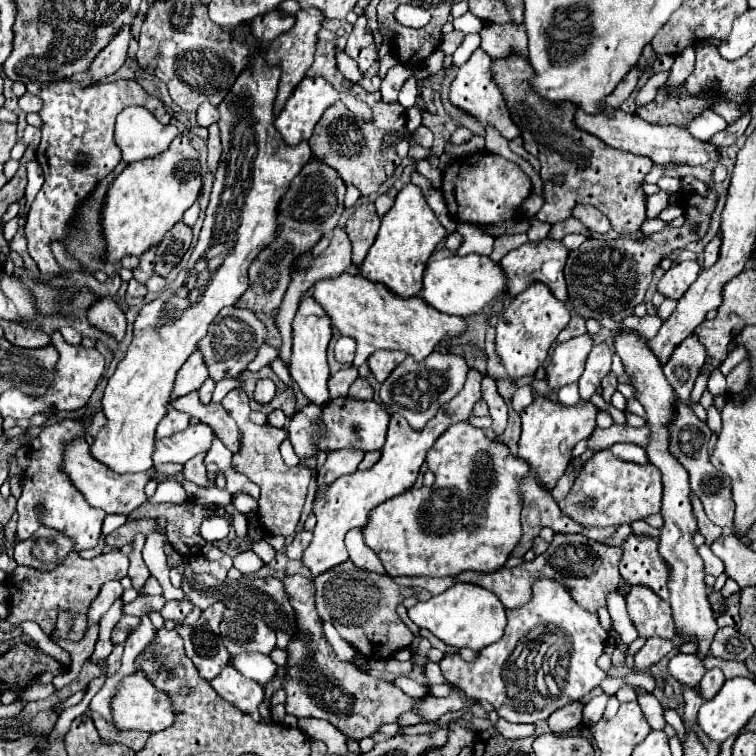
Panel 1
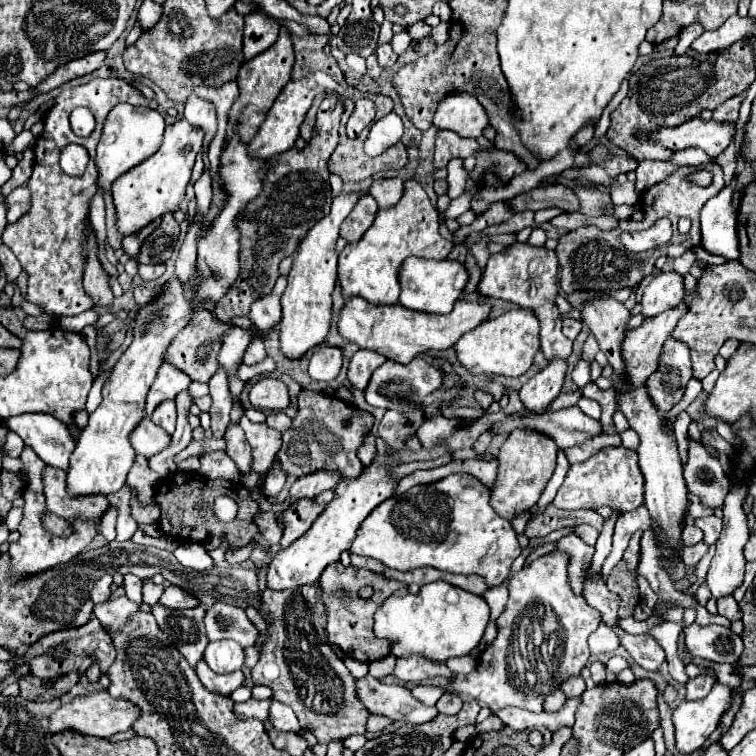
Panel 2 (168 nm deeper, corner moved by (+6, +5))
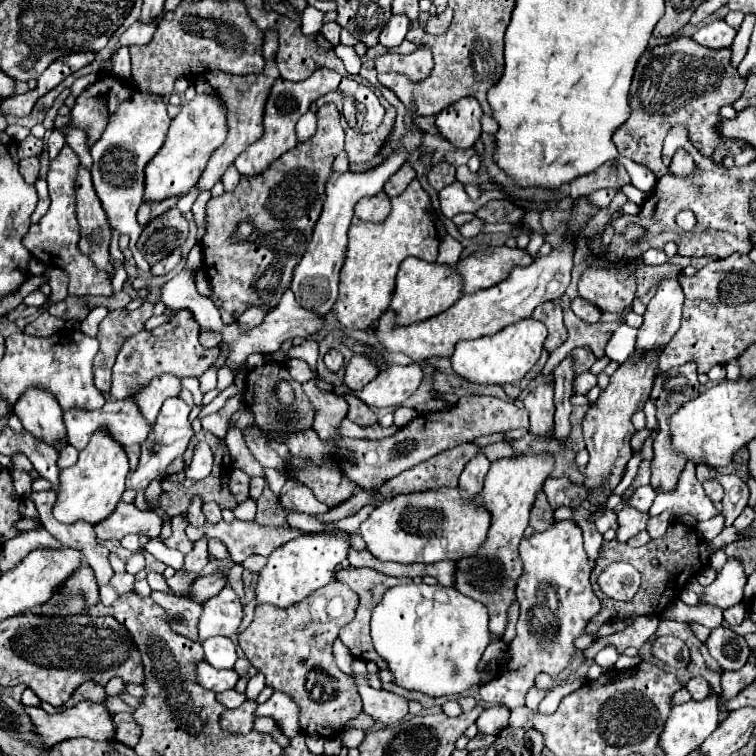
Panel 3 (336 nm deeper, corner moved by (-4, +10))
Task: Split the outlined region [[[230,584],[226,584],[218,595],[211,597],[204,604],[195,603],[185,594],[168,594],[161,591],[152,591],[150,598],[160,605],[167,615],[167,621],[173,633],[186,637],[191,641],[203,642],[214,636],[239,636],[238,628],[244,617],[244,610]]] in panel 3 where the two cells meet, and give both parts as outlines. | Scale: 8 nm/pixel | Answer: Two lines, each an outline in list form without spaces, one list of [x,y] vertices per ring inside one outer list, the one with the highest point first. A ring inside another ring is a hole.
[[[226,584],[218,595],[205,601],[204,611],[199,619],[199,639],[206,641],[214,636],[239,636],[238,628],[244,617],[244,610],[230,584]]]
[[[152,591],[150,598],[164,609],[173,633],[191,641],[201,642],[199,639],[199,619],[204,611],[203,604],[195,603],[181,593],[168,594],[161,591]]]

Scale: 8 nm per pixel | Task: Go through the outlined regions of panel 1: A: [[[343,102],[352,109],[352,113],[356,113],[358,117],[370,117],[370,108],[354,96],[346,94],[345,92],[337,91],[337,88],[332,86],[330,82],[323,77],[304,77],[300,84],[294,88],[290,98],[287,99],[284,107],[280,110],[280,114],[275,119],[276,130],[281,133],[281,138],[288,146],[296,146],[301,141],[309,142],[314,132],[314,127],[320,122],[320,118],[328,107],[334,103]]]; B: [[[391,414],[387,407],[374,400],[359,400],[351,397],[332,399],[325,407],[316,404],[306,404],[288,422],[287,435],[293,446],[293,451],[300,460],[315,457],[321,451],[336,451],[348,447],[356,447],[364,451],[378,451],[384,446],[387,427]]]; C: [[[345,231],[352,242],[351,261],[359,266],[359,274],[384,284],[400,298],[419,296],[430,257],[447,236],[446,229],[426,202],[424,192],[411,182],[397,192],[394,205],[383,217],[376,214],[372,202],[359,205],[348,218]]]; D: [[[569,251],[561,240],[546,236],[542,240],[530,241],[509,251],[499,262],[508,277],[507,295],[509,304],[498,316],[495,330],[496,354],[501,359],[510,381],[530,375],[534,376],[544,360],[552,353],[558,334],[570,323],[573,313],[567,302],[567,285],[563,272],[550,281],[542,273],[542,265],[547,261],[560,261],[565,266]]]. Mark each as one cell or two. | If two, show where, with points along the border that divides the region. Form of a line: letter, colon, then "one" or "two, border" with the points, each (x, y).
A: one
B: one
C: two, border (381, 217), (373, 243), (359, 266)
D: two, border (510, 299), (534, 280), (539, 280), (543, 281), (558, 298), (566, 301)

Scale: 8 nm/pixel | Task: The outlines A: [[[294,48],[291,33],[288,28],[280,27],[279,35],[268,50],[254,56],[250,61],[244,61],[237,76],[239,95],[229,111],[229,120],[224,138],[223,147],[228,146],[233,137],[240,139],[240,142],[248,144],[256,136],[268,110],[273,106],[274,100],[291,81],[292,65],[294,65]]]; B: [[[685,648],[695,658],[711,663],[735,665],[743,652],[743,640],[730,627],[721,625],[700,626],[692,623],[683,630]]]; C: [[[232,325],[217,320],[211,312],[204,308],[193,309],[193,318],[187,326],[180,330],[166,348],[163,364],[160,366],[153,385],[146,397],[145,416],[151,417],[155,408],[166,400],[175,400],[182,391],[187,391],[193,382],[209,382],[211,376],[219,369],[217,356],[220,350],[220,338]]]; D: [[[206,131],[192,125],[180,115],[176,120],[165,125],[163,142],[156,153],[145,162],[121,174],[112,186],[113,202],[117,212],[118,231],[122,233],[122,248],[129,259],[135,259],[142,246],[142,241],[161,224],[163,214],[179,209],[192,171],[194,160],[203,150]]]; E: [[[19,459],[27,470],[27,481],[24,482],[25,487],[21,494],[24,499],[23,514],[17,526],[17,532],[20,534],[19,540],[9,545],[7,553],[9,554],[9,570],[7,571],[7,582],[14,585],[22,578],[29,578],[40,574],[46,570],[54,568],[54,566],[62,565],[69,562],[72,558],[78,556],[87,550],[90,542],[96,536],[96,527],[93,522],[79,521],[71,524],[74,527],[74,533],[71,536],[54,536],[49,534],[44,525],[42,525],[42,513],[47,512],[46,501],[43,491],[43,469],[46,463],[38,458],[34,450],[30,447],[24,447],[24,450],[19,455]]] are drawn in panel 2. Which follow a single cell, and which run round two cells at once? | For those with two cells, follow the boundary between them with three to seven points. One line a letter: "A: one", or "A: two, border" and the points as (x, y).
A: one
B: one
C: two, border (163, 363), (166, 362), (174, 365), (193, 380)
D: two, border (160, 217), (155, 217), (136, 232), (123, 236)
E: one

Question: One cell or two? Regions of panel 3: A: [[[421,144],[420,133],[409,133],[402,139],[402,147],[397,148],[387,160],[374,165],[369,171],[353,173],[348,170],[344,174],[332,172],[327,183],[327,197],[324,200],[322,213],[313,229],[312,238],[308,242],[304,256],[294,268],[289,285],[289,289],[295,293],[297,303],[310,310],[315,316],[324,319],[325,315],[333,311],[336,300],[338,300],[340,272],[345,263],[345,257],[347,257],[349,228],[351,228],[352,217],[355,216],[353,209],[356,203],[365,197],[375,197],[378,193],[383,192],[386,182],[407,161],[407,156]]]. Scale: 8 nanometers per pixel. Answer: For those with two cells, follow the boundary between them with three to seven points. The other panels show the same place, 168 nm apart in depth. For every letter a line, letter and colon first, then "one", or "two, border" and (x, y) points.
A: one

